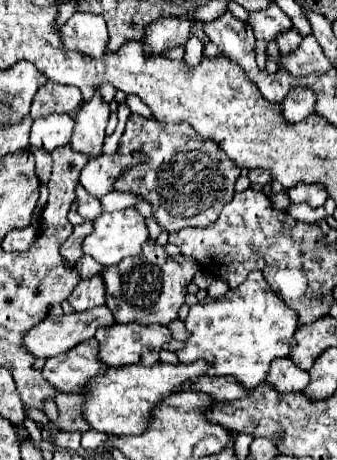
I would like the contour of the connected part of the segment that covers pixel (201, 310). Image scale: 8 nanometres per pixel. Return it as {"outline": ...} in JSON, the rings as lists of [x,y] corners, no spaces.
{"outline":[[[253,272],[247,276],[247,280],[235,288],[229,290],[223,298],[205,298],[201,302],[197,302],[195,306],[191,306],[189,316],[185,318],[185,328],[189,330],[189,338],[185,340],[185,348],[177,350],[177,358],[179,362],[195,362],[195,360],[205,360],[209,364],[207,368],[207,376],[233,376],[237,378],[237,382],[243,388],[253,388],[259,382],[265,380],[265,374],[269,370],[269,364],[275,358],[285,358],[289,356],[291,346],[295,346],[295,328],[297,328],[297,312],[289,310],[281,298],[277,298],[277,294],[273,294],[273,290],[269,288],[269,284],[265,282],[261,272]]]}

